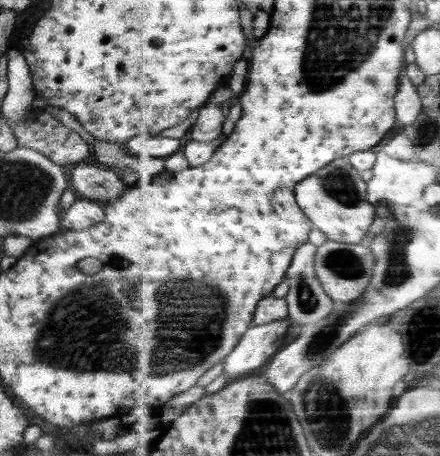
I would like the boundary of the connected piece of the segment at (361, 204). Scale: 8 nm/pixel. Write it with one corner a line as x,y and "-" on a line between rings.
346,156
332,162
330,166
312,175
299,184
296,191
298,202
320,227
330,240
344,243
360,243
367,241
372,226
377,220
376,207
369,199
369,183
363,179
360,170
352,165
352,159

